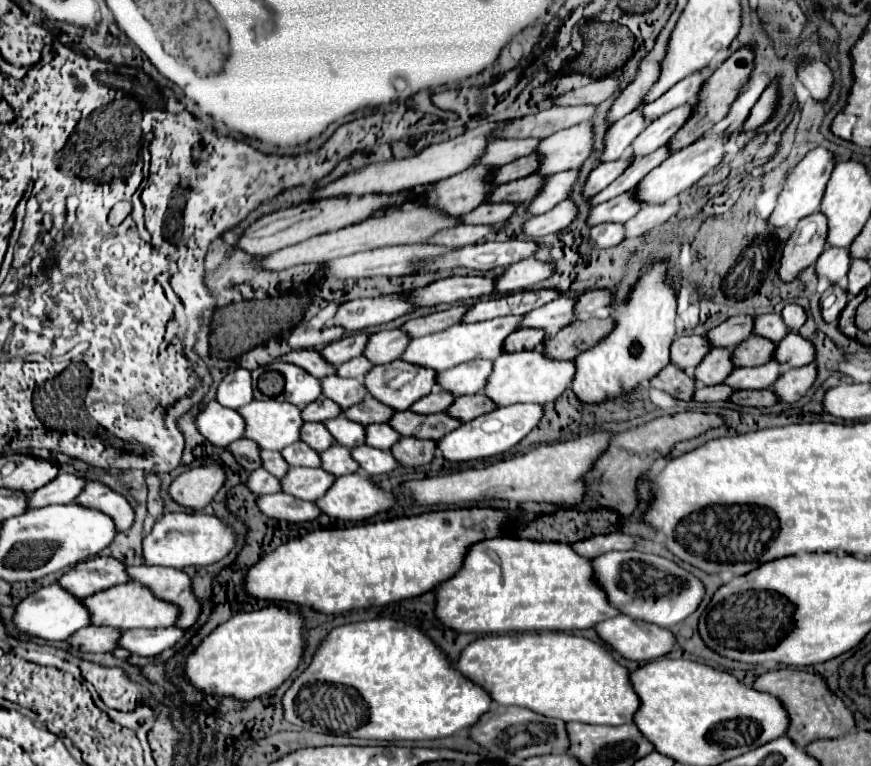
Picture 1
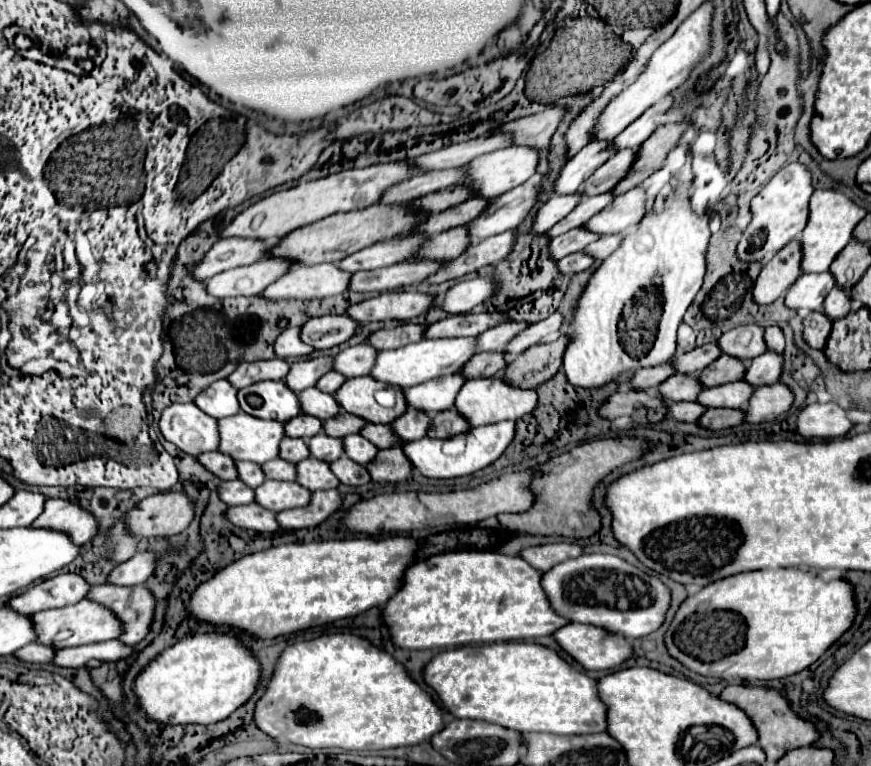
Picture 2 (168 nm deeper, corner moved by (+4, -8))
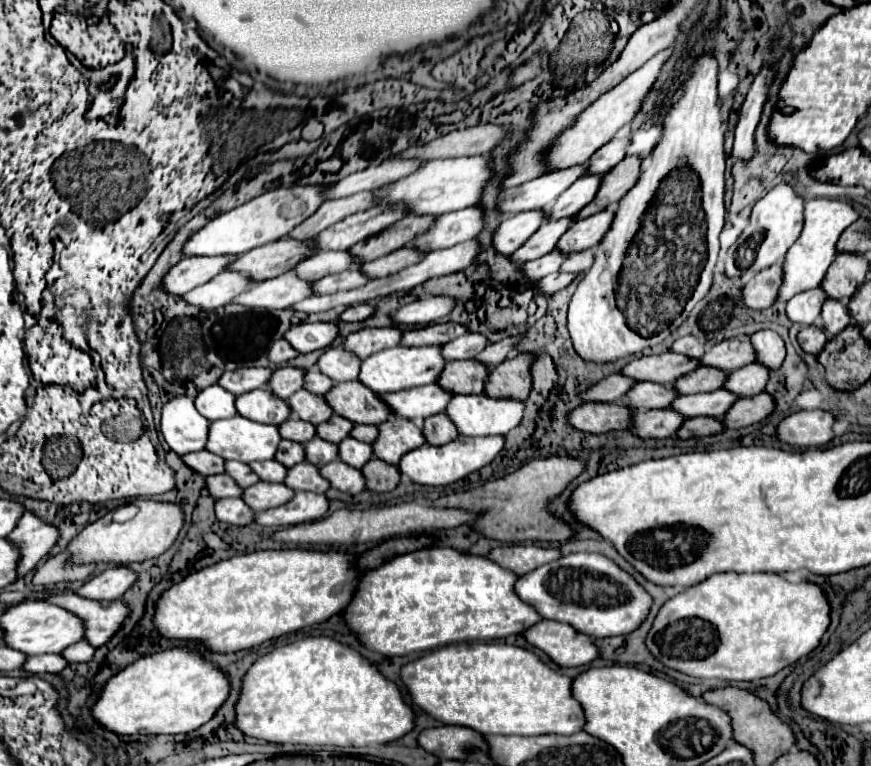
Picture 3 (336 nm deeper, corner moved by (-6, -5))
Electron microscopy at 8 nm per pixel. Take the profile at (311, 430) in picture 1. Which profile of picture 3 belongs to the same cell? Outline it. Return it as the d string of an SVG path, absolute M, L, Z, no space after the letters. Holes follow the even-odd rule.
M282 439L280 445L278 445L276 459L278 459L280 463L284 463L286 467L294 467L294 465L298 465L298 463L302 463L302 461L306 459L304 445L298 445L296 441L286 441L286 439Z

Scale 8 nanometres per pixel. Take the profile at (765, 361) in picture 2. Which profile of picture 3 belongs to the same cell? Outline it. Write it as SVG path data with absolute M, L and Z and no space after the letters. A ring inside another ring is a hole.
M750 363L734 373L728 375L728 381L724 383L724 389L740 395L740 397L752 397L764 391L766 381L770 379L770 369L766 369L766 365L758 365L758 363Z

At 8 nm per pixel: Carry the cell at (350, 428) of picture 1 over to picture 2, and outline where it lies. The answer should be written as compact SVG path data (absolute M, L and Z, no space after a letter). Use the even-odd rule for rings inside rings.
M322 432L308 440L308 448L310 448L310 454L314 458L318 458L322 462L328 462L328 464L332 464L334 460L338 460L344 454L342 440L334 440L330 436L324 436Z

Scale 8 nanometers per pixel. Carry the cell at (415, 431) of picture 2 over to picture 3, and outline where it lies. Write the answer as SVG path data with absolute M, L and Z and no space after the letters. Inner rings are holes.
M392 417L378 429L380 435L372 443L374 455L386 459L388 463L398 463L404 453L426 443L426 439L422 437L422 429L414 421L406 421L404 417Z

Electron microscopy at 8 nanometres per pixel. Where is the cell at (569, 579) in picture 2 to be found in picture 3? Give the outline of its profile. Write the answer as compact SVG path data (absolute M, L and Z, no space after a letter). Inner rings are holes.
M572 553L542 565L516 583L516 593L542 613L544 619L570 623L592 637L614 637L636 631L652 609L652 595L622 567L602 553Z

